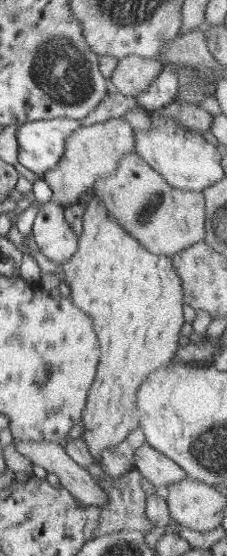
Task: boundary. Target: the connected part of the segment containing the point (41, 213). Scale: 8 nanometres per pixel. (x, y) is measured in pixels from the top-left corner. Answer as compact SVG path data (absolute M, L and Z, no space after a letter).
M54 200L30 214L25 227L33 233L39 251L51 261L62 263L76 252L78 236L66 222L64 206Z

